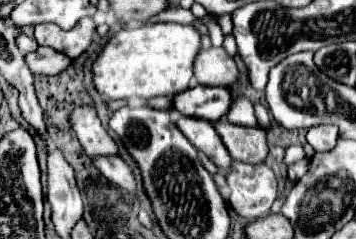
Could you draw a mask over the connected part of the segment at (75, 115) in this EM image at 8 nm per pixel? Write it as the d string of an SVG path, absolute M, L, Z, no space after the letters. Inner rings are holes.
M75 107L69 115L71 129L75 131L83 151L93 155L117 155L117 143L106 129L103 129L93 107ZM95 117L95 119L93 119Z

